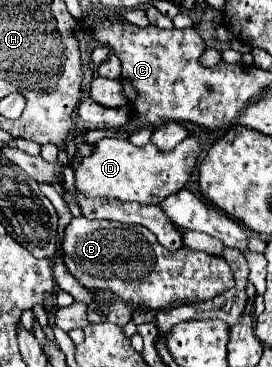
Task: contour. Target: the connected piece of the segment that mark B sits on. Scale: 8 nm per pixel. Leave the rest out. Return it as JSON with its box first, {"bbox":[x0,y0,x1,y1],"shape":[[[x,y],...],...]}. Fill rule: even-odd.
{"bbox":[64,217,234,311],"shape":[[[74,217],[64,229],[64,265],[90,291],[110,291],[134,311],[156,311],[172,303],[208,301],[234,287],[230,265],[204,251],[168,251],[138,225]]]}

